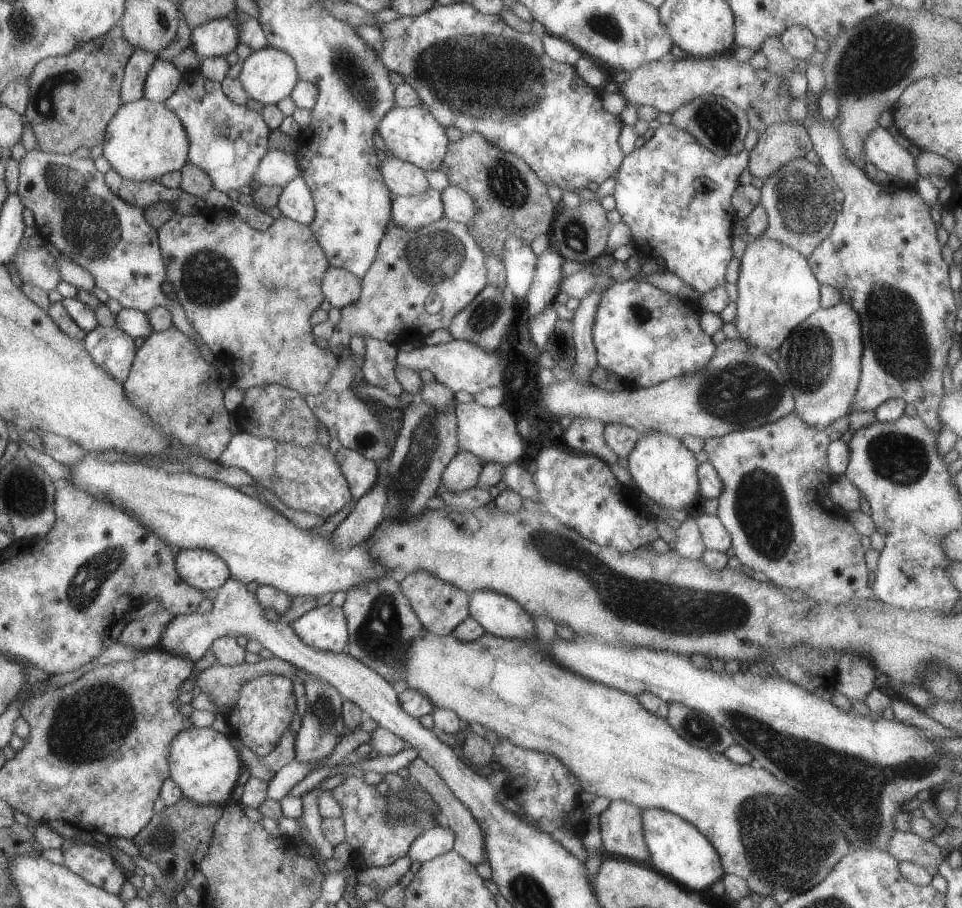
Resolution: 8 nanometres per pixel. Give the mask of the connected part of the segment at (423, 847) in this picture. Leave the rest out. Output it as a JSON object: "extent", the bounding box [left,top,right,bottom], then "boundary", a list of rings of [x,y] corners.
{"extent":[408,824,455,862],"boundary":[[[443,824],[421,832],[408,850],[411,862],[426,862],[454,849],[455,836],[450,827]]]}

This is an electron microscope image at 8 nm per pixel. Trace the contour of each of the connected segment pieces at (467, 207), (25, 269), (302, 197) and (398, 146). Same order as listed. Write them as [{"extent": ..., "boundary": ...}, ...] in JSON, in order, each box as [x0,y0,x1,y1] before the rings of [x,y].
[{"extent":[441,184,476,224],"boundary":[[[449,184],[441,192],[442,204],[444,204],[444,217],[452,221],[470,224],[476,216],[476,204],[471,196],[459,186]]]},{"extent":[11,247,62,292],"boundary":[[[20,247],[11,262],[17,267],[22,282],[38,286],[48,292],[62,281],[56,256],[46,248]]]},{"extent":[278,177,315,227],"boundary":[[[296,177],[289,182],[279,196],[278,208],[281,214],[310,227],[315,216],[312,193],[304,178]]]},{"extent":[378,104,450,172],"boundary":[[[422,104],[406,108],[394,106],[380,120],[378,132],[385,140],[389,154],[400,160],[410,162],[426,172],[438,169],[442,160],[446,158],[448,144],[450,144],[445,126],[442,126],[430,114],[430,110]]]}]

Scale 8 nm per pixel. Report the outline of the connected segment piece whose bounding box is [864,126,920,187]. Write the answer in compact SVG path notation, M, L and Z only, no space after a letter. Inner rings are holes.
M880 126L874 128L864 138L864 154L867 162L888 174L900 177L905 185L914 187L920 177L912 154L896 142L896 137L889 129Z

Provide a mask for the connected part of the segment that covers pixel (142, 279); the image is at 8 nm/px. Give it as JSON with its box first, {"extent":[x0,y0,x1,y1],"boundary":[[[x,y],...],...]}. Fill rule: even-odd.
{"extent":[17,148,168,312],"boundary":[[[34,148],[26,153],[19,164],[19,186],[17,195],[22,204],[34,212],[36,230],[56,248],[58,254],[72,260],[92,274],[95,286],[102,288],[123,308],[150,312],[154,307],[166,307],[168,298],[162,293],[162,284],[167,279],[166,264],[159,244],[157,230],[146,218],[144,209],[118,198],[105,181],[105,174],[98,171],[94,159],[81,159],[74,154],[54,154]]]}

